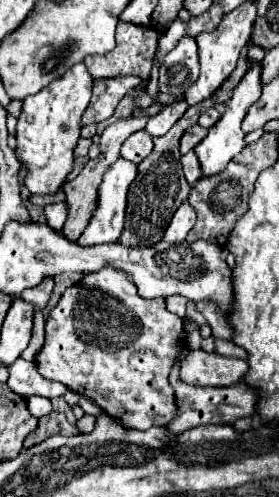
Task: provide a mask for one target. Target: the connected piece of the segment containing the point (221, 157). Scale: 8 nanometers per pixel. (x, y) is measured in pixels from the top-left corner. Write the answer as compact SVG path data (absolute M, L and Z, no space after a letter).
M252 62L252 70L244 76L244 80L234 88L234 94L230 98L230 102L226 104L226 110L222 114L222 118L210 128L208 136L194 148L196 156L198 156L198 162L200 162L200 168L202 168L202 176L200 178L208 178L208 176L214 176L214 174L220 174L226 164L242 152L242 148L246 146L244 142L244 132L240 128L248 108L260 98L260 92L262 92L262 84L260 84L260 64L258 62Z

